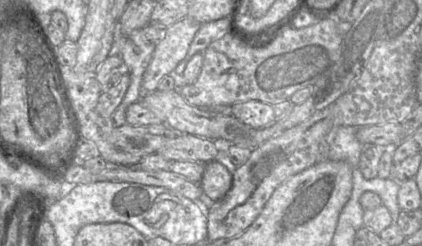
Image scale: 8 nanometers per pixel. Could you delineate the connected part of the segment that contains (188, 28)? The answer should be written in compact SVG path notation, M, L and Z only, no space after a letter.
M186 17L165 29L164 38L156 44L152 58L142 77L143 93L156 90L163 76L170 74L186 57L201 23Z

